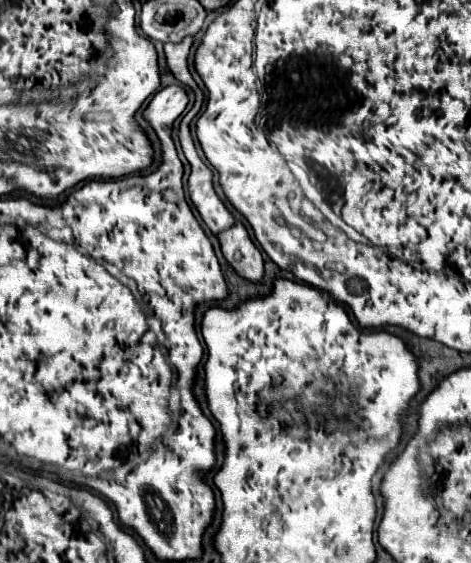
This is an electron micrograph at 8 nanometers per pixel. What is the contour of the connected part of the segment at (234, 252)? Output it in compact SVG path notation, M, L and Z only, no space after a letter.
M235 221L235 225L219 233L217 239L221 243L223 257L241 277L249 281L261 281L263 257L257 245L251 241L247 227L241 221Z

